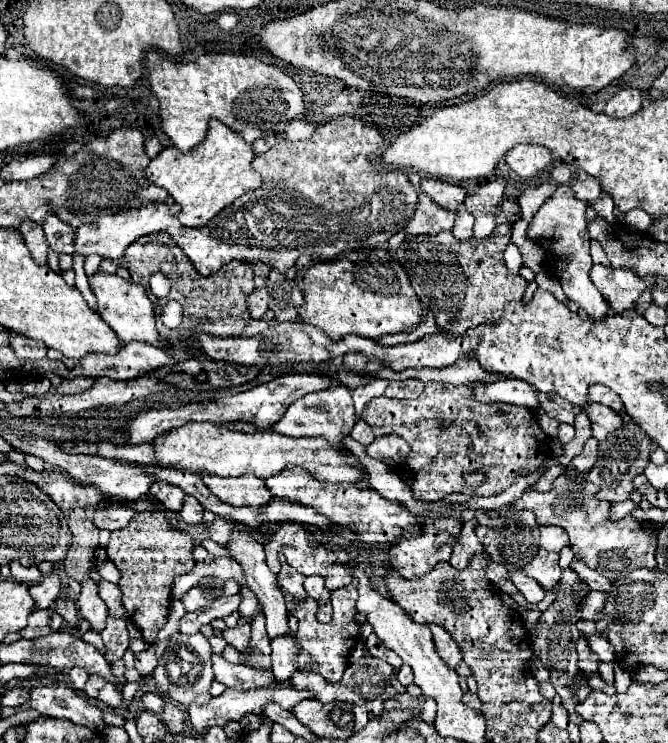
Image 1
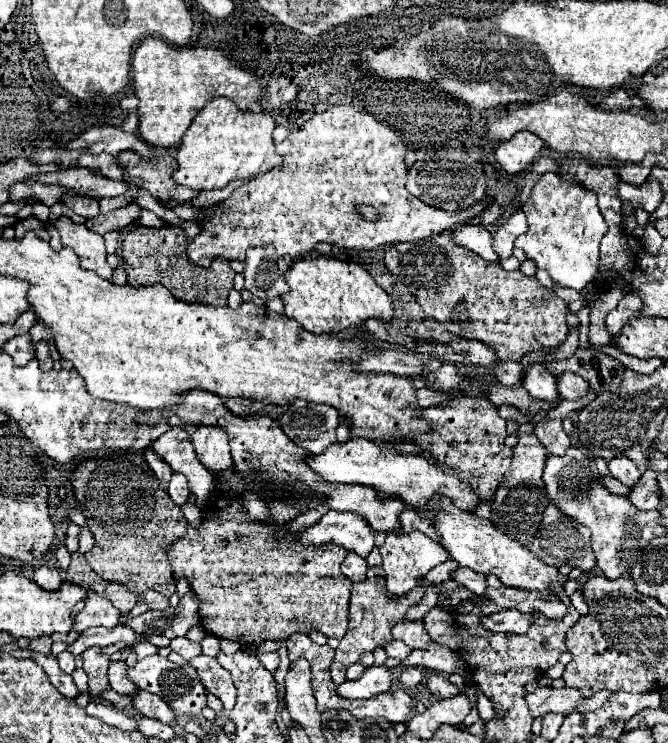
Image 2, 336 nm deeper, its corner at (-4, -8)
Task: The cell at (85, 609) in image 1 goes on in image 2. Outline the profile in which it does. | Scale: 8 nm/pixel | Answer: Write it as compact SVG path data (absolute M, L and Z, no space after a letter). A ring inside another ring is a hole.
M110 660L108 680L110 680L112 690L116 690L118 694L132 696L132 694L138 690L138 688L134 686L134 682L126 676L126 662L124 662L124 660Z

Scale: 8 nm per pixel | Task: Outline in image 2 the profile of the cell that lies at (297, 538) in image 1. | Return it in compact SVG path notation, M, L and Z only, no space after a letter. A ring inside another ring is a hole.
M348 552L344 562L342 562L342 574L348 576L352 582L362 582L366 578L366 560L362 556L358 556L356 552Z

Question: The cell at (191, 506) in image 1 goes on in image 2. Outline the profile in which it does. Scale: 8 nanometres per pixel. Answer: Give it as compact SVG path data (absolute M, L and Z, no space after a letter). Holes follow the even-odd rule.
M174 474L170 480L170 486L168 486L168 494L178 506L184 506L188 502L188 496L190 496L188 480L182 474Z

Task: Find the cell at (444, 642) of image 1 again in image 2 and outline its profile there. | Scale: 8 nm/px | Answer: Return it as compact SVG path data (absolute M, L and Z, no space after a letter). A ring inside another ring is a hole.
M402 620L400 624L396 624L392 628L392 636L398 638L398 640L402 640L404 644L408 644L410 648L424 648L424 646L432 644L432 640L430 640L430 636L424 630L424 626L422 626L420 620L414 620L414 622Z

